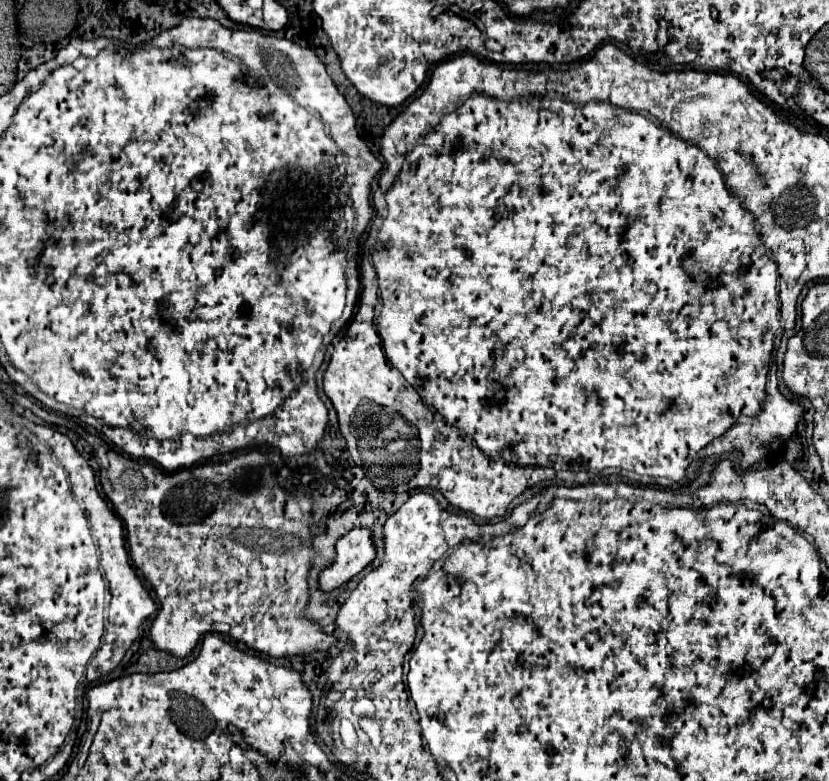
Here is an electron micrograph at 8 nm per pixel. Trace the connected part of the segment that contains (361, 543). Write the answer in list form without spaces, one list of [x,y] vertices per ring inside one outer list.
[[[366,527],[352,529],[336,543],[336,561],[320,575],[322,591],[332,591],[358,575],[376,559],[376,547],[372,543],[372,531]]]

